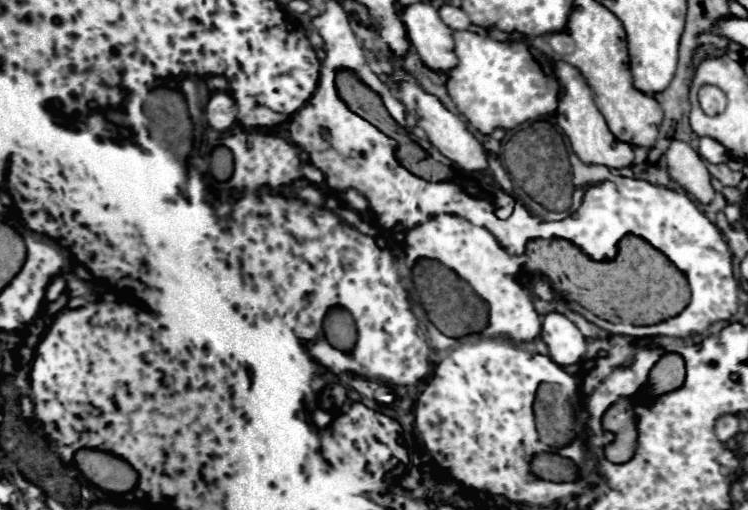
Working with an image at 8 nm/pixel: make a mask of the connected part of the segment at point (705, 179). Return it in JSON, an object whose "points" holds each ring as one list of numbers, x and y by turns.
{"points":[[673,139,667,153,667,171,669,175,697,201,711,203,713,201,713,187,711,187,711,175,705,167,705,161,697,155,697,151,685,143]]}

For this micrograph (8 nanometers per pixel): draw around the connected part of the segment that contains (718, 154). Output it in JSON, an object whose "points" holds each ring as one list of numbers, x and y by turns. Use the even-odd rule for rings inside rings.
{"points":[[701,137,699,139,699,155,703,159,707,159,709,163,727,163,729,161,727,149,711,137]]}

